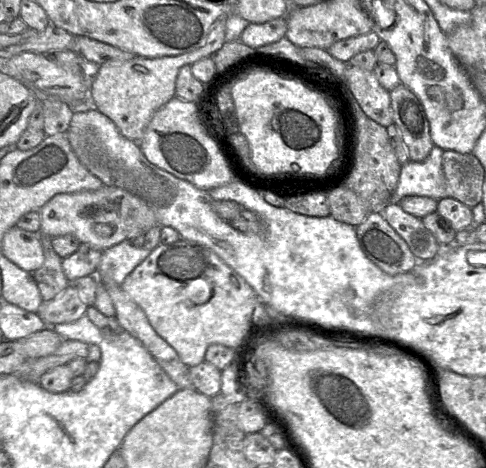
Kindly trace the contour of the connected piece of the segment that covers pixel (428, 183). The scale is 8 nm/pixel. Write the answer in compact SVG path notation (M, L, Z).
M433 145L429 156L421 162L408 161L401 165L399 180L391 203L399 203L405 196L423 196L440 200L449 197L442 170L443 149Z

